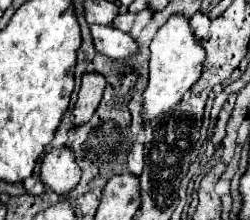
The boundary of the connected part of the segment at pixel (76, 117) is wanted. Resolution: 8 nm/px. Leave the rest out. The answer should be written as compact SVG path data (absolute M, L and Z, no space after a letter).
M86 72L82 76L82 84L80 84L80 92L78 92L78 102L70 114L70 120L74 126L82 126L84 122L88 122L92 118L92 114L96 112L100 100L102 100L102 92L104 92L106 80L102 74L98 72Z

